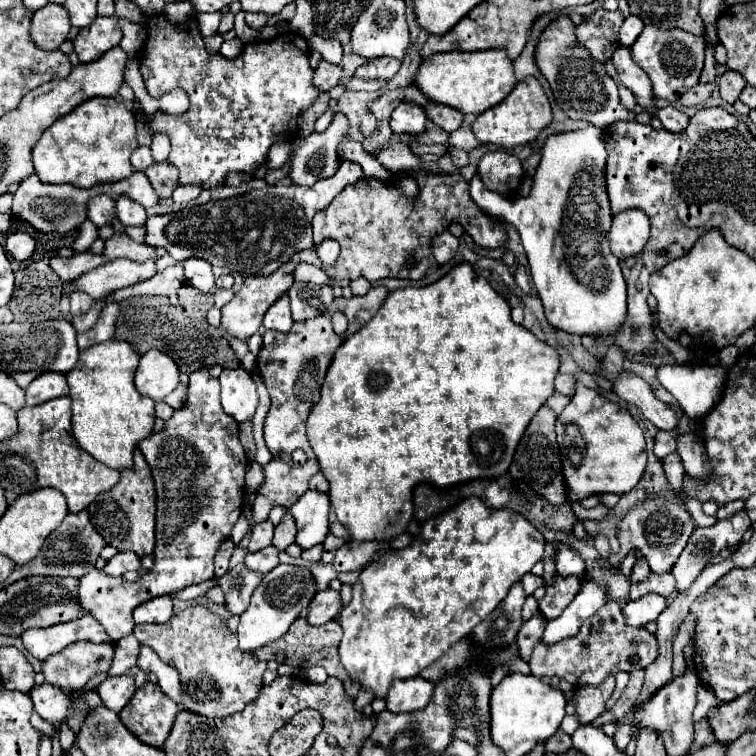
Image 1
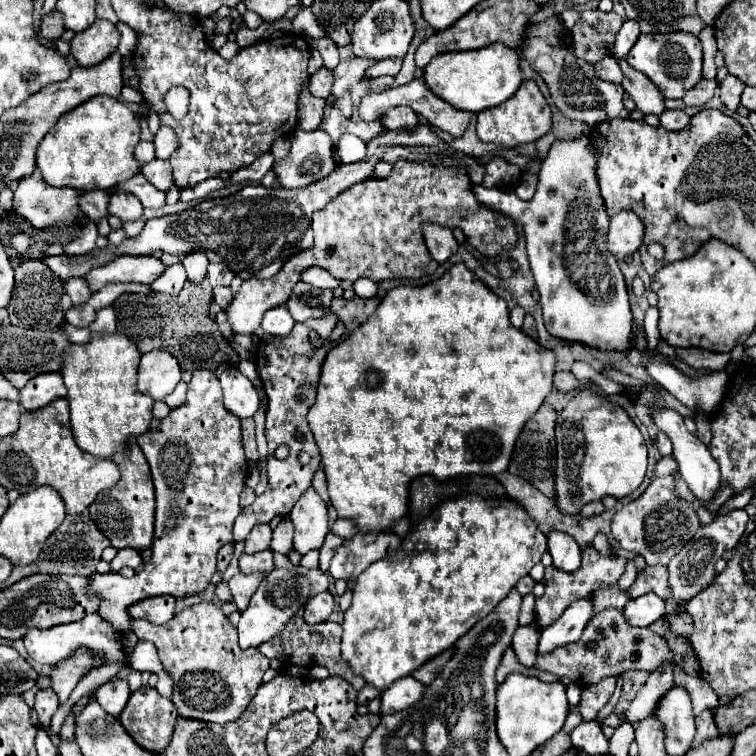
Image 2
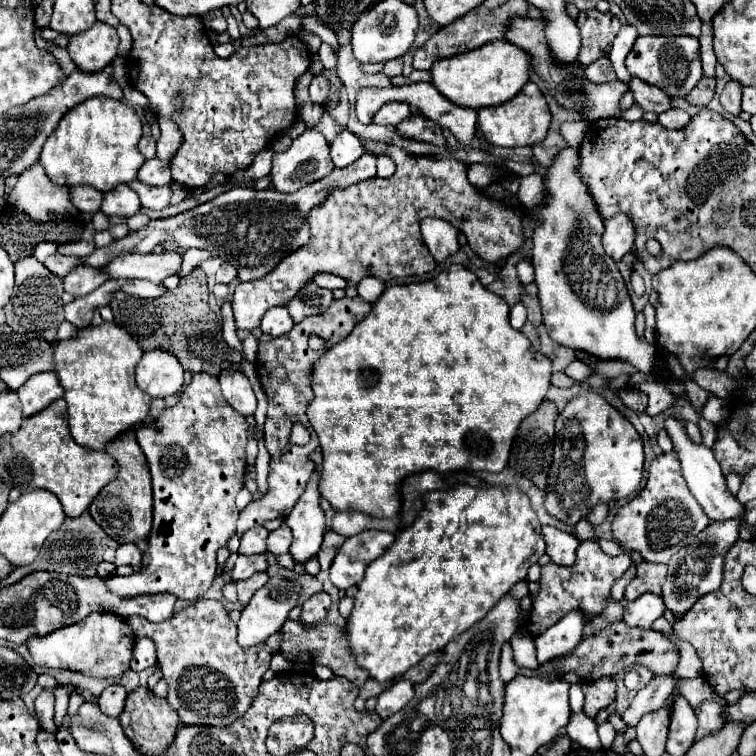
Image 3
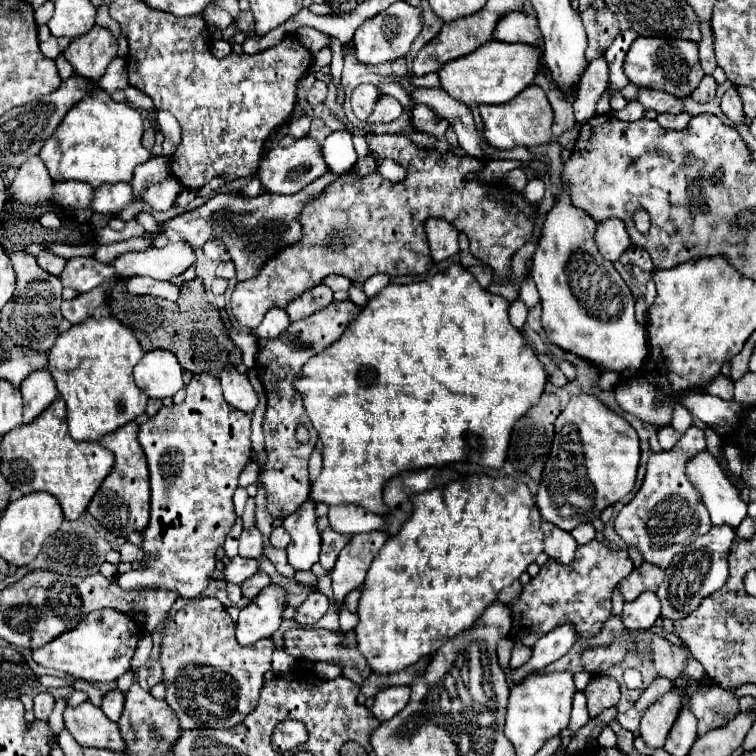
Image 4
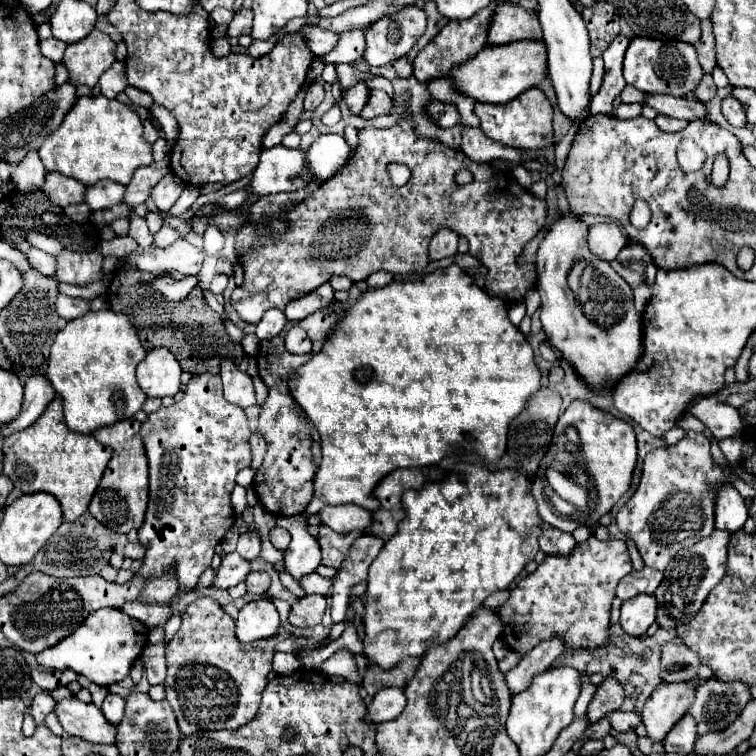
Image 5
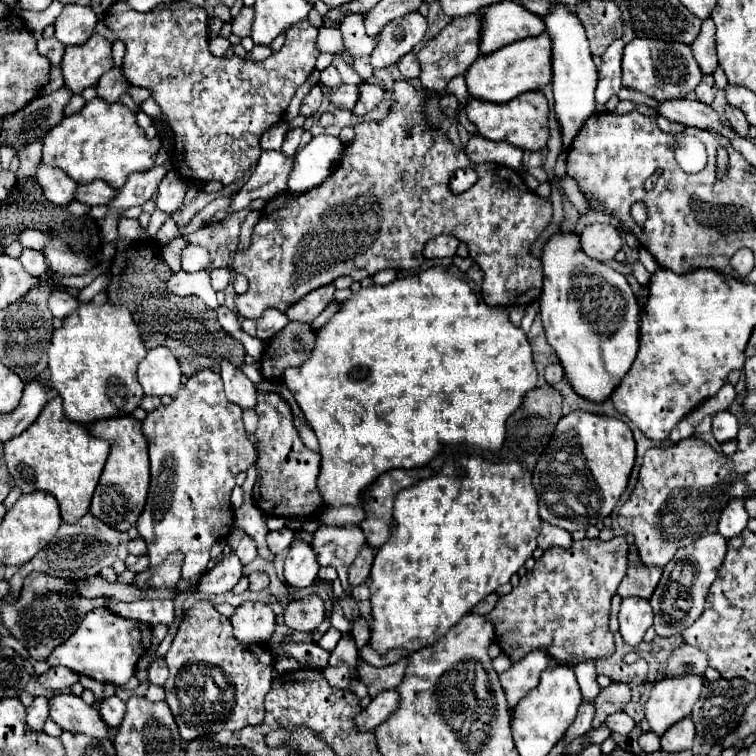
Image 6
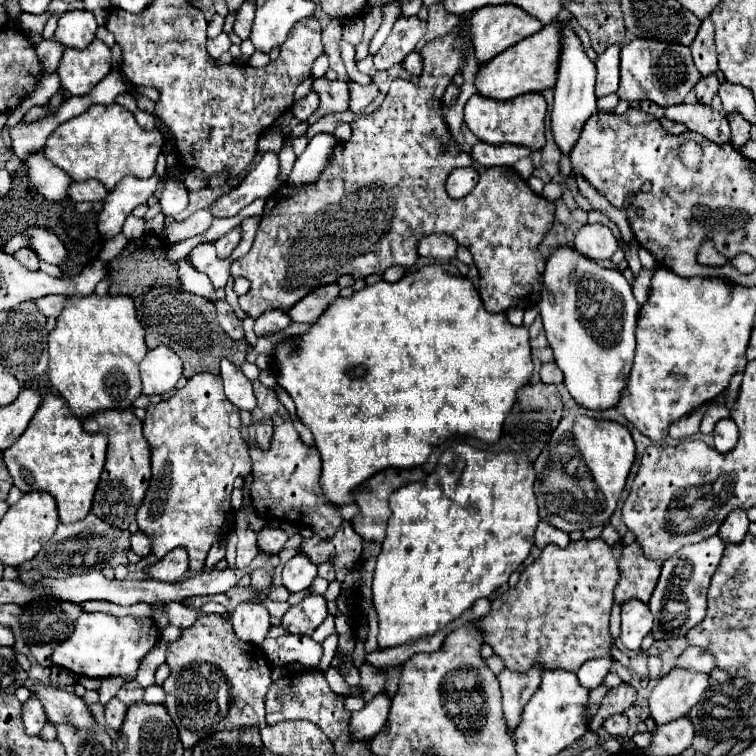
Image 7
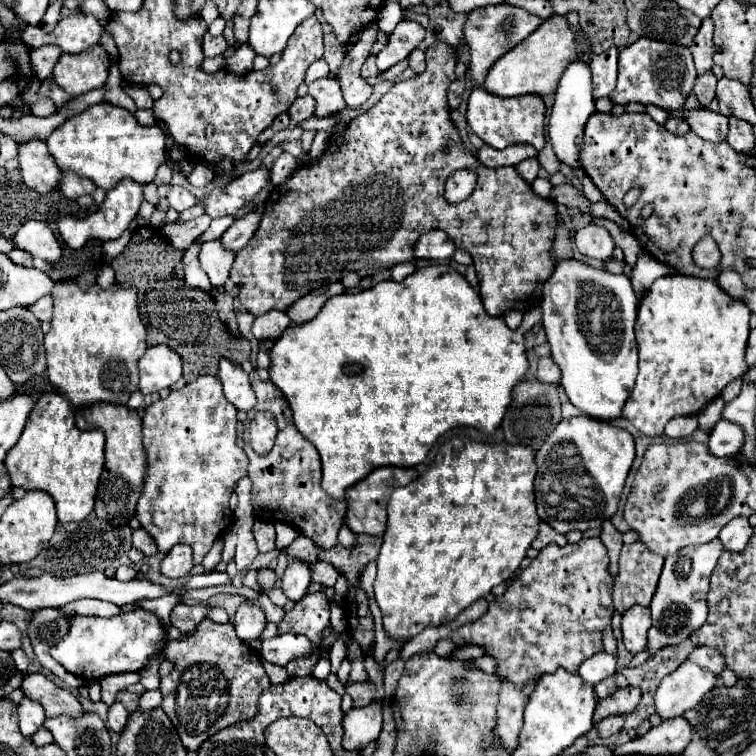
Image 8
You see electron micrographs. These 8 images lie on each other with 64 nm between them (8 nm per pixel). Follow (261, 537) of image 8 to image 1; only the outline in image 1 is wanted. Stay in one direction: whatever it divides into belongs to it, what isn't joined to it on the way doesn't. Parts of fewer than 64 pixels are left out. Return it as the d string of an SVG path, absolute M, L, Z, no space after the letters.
M284 514L282 522L274 528L274 540L272 544L278 548L278 550L286 550L296 538L296 522L292 518L292 514Z

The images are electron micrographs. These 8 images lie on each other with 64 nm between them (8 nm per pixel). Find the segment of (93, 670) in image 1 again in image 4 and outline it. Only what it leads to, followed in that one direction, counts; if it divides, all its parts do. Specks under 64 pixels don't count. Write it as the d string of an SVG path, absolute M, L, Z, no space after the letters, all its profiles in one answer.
M56 700L56 706L54 706L52 714L48 716L48 726L52 728L54 734L60 734L60 730L64 728L64 720L62 720L64 706L66 706L66 700Z

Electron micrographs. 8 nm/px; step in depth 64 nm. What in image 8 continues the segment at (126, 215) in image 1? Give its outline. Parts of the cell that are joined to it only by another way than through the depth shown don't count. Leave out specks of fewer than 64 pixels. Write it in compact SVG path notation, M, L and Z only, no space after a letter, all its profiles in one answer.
M62 172L62 178L60 178L60 190L66 198L78 198L78 196L84 196L84 194L92 194L96 190L96 184L90 182L88 178L78 178L78 174L72 174L72 172Z

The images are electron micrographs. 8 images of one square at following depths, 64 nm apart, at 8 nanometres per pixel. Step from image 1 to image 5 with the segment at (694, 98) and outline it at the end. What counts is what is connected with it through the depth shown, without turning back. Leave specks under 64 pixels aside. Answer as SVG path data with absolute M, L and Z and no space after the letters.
M704 74L702 82L700 82L698 88L694 90L694 94L696 94L696 98L698 98L700 102L710 102L710 100L716 96L716 84L714 84L714 80L712 80L712 74Z

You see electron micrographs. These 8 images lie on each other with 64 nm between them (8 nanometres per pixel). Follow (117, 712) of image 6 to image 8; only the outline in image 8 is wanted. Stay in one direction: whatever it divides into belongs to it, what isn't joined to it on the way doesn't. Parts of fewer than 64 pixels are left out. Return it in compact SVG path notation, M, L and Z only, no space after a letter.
M114 702L114 704L108 708L108 726L110 726L116 734L120 734L120 732L124 730L126 722L128 722L128 716L130 716L130 712L128 712L120 702Z

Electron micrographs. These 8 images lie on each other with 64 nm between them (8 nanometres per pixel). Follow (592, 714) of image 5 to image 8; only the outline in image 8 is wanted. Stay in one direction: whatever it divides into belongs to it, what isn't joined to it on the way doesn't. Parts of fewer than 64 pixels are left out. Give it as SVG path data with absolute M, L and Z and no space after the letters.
M634 686L618 688L614 694L604 698L602 702L598 702L598 706L594 710L594 724L598 724L602 718L608 718L608 716L630 714L632 710L636 710L640 696L642 696L640 688L634 688Z

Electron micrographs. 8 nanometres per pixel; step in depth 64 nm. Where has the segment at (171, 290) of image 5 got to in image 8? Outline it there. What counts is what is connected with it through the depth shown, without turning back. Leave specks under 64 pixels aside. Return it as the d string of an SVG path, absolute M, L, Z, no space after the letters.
M200 244L190 246L184 252L184 272L186 272L186 284L192 288L202 288L206 292L210 292L210 280L204 274L200 262L198 262L198 252L200 252Z

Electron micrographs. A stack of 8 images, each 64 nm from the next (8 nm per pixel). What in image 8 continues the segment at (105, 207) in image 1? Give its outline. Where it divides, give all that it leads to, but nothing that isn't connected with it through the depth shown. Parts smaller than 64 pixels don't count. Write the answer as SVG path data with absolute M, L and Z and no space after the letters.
M30 140L24 146L18 146L18 162L22 180L28 188L40 194L48 194L58 188L60 168L48 154L44 140Z

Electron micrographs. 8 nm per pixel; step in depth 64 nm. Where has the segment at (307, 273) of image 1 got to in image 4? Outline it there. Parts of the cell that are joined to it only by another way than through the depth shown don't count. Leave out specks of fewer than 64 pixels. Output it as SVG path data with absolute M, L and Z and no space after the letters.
M328 276L328 278L324 278L324 284L330 286L332 290L348 290L352 286L352 282L344 276Z

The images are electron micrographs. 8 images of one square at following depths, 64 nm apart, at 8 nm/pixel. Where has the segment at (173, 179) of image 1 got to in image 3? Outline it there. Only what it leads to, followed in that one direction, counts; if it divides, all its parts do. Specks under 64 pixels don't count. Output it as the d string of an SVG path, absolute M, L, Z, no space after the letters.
M160 158L146 160L140 166L136 180L144 182L144 184L150 184L150 186L166 186L168 182L172 182L172 178L170 178L170 162L160 160Z

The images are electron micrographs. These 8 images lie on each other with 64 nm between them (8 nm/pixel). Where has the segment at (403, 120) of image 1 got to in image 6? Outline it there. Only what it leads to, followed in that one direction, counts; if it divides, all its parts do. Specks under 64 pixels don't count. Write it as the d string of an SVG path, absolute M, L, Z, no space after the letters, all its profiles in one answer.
M360 84L360 98L356 100L356 106L354 106L352 112L358 114L358 116L364 116L368 110L378 106L382 98L384 98L384 90L380 86Z

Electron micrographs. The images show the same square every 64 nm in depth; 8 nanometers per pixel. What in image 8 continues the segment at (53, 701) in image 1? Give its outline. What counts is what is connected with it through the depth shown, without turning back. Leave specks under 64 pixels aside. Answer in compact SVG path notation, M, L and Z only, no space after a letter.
M24 698L24 702L18 704L18 722L20 722L20 732L24 736L32 736L44 722L44 708L38 702L32 702Z

